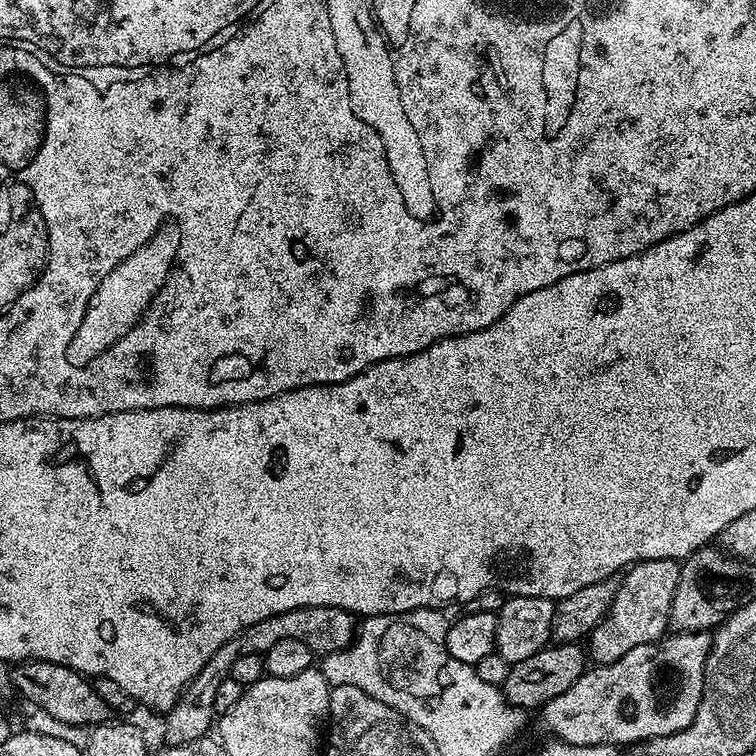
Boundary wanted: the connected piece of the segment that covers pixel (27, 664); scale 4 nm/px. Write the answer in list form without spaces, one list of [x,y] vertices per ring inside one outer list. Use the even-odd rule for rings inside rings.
[[[21,660],[11,665],[11,687],[24,692],[32,708],[41,708],[52,718],[70,725],[95,726],[109,719],[110,710],[98,698],[95,683],[89,677],[49,660]]]

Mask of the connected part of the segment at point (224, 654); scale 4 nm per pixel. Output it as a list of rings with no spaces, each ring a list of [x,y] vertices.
[[[314,606],[313,608],[295,608],[282,614],[274,614],[270,618],[262,618],[262,622],[254,622],[254,626],[243,628],[230,642],[226,642],[202,666],[202,670],[186,687],[184,693],[177,698],[176,704],[164,717],[164,736],[169,745],[189,744],[209,735],[208,727],[214,724],[214,690],[218,690],[218,682],[229,679],[232,664],[242,658],[242,654],[264,653],[282,638],[298,638],[306,642],[314,654],[327,654],[347,648],[358,635],[358,620],[351,612],[330,606]]]

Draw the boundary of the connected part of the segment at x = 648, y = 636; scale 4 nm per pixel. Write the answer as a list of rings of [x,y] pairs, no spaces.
[[[641,560],[640,563],[631,565],[623,573],[624,581],[622,579],[619,581],[612,609],[608,611],[607,616],[602,618],[602,622],[598,622],[598,626],[591,636],[587,637],[586,648],[591,659],[593,656],[596,659],[593,661],[597,665],[609,664],[622,658],[622,654],[626,654],[626,650],[630,650],[634,646],[653,644],[654,641],[661,639],[670,628],[668,615],[670,614],[670,604],[674,602],[674,592],[678,586],[679,577],[680,564],[675,560]]]

